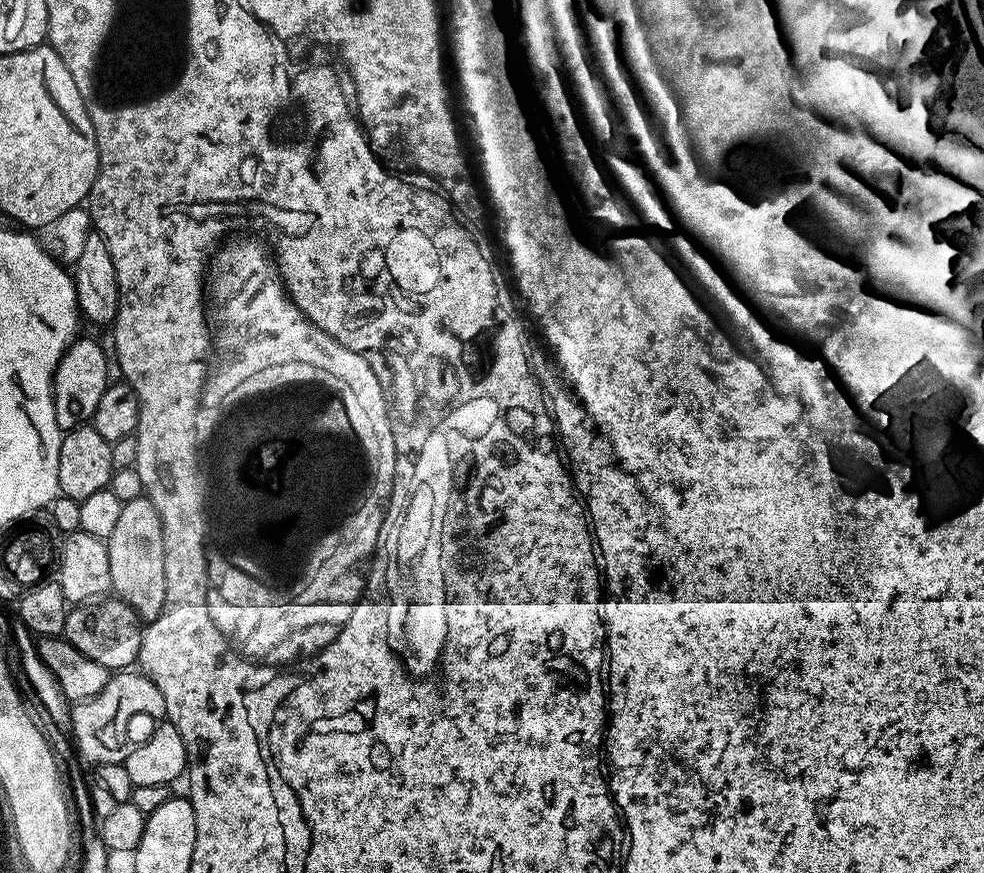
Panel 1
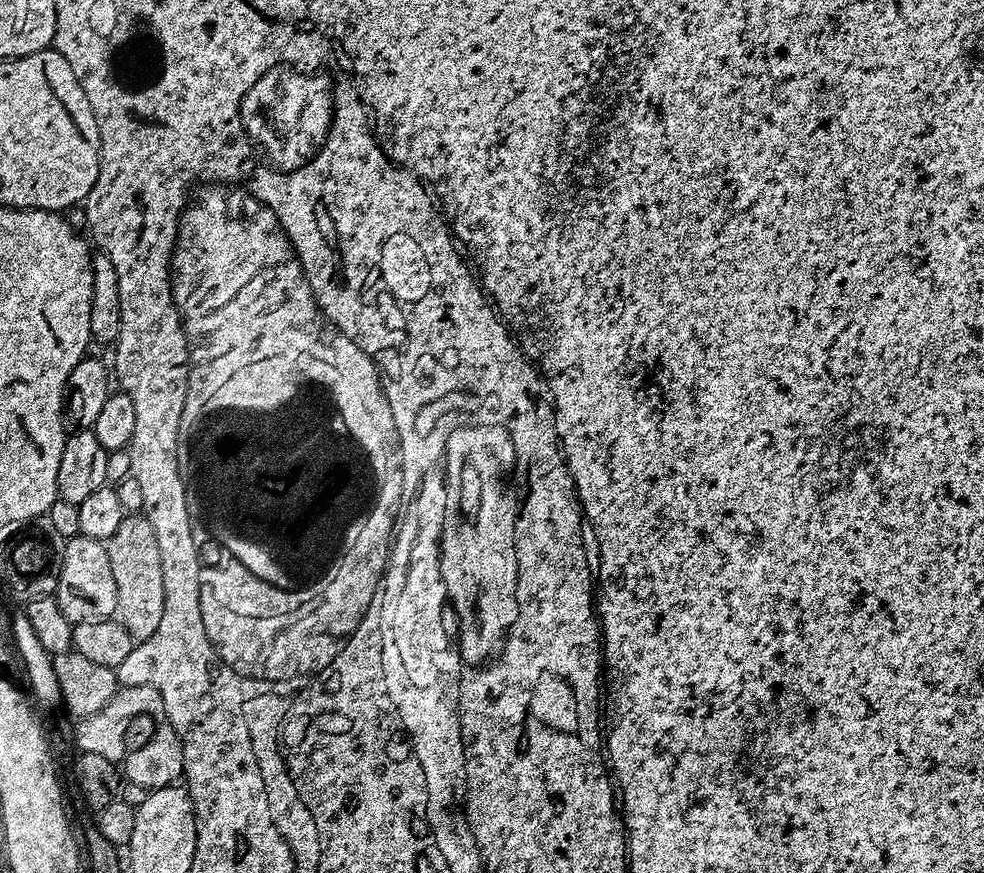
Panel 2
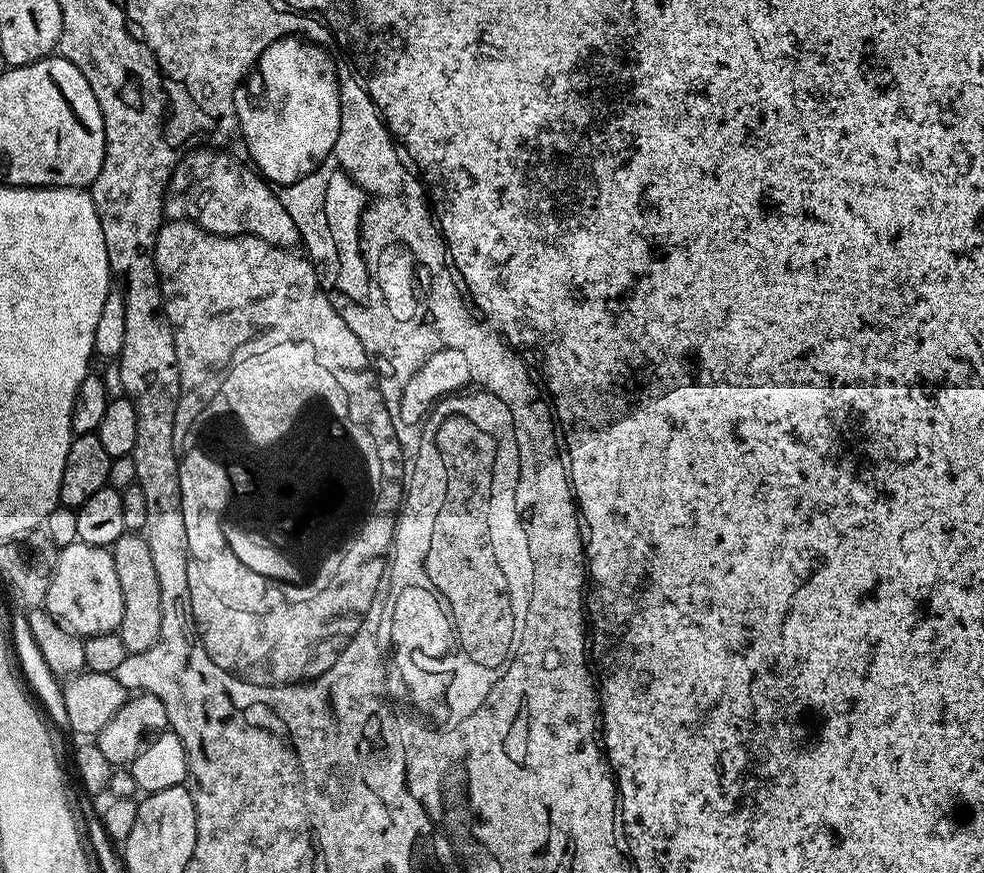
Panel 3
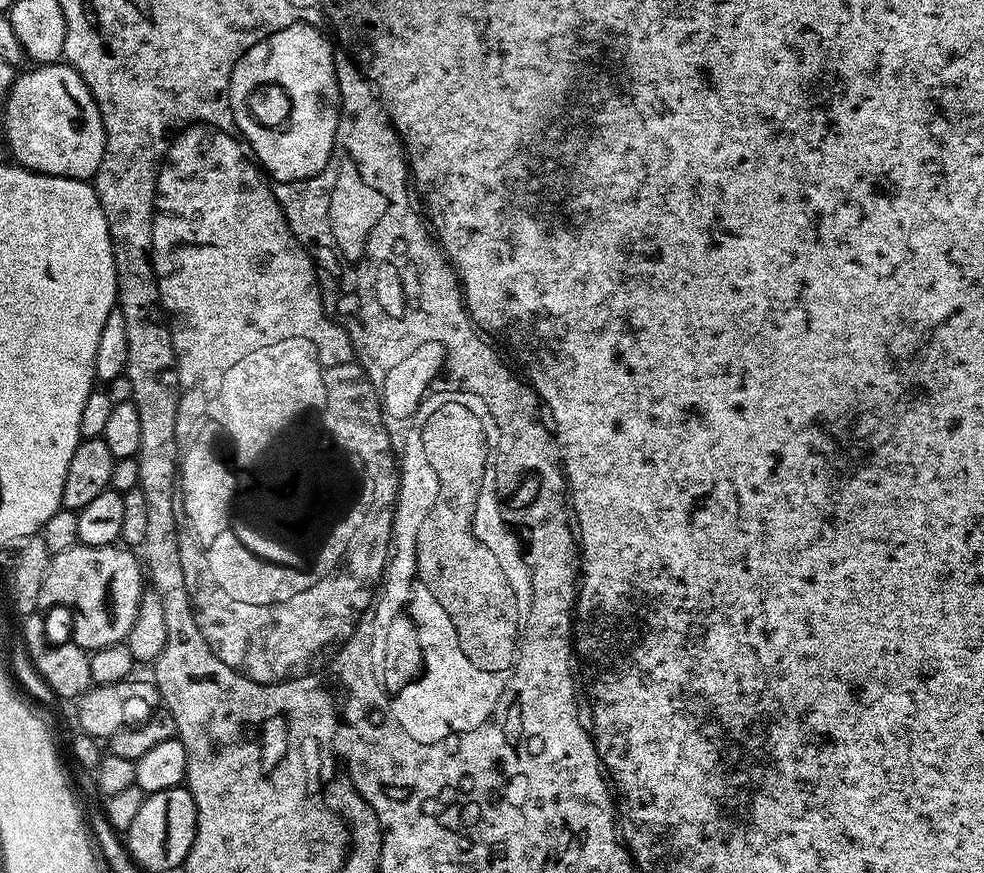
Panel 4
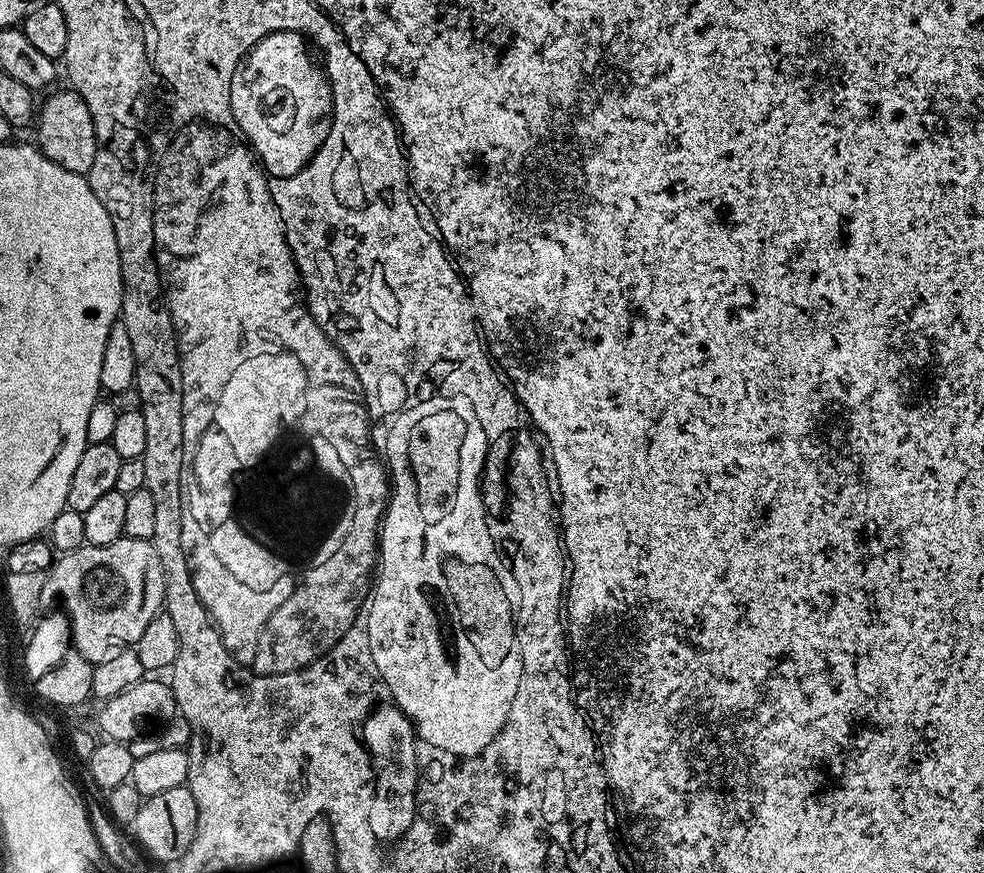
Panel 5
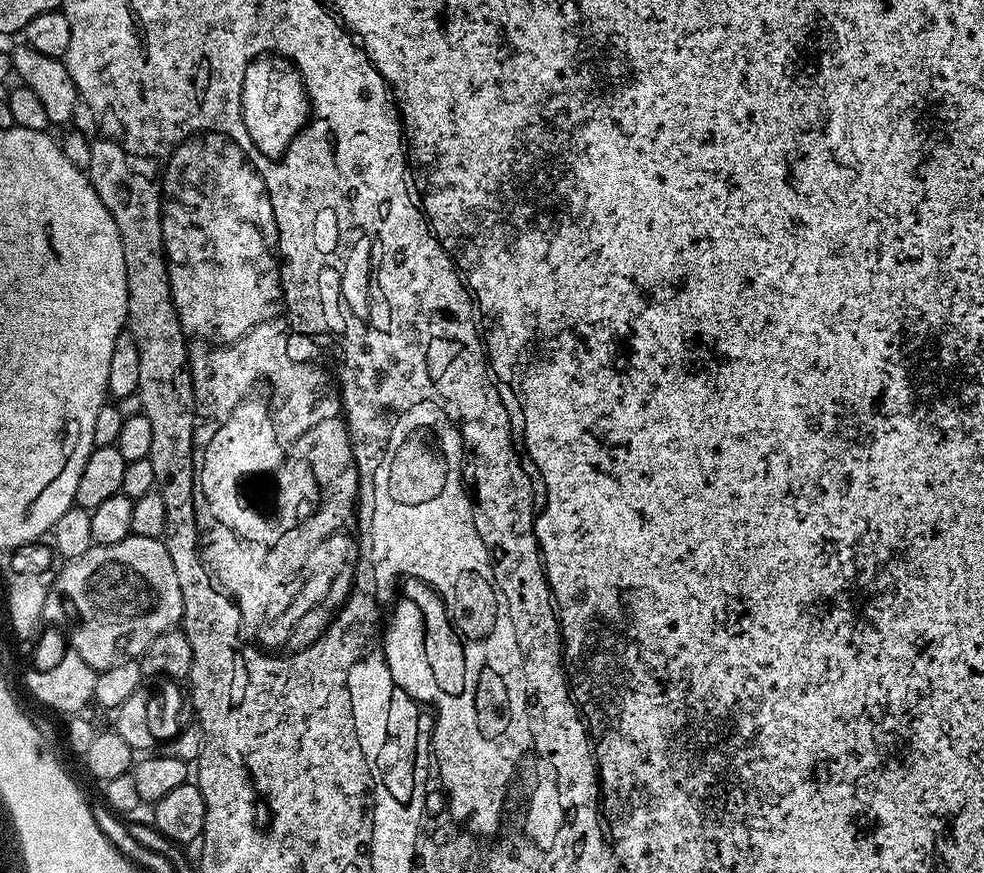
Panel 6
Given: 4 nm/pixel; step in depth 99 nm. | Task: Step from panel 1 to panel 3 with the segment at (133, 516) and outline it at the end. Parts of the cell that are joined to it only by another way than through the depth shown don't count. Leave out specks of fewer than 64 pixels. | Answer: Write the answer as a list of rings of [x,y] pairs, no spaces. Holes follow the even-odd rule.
[[[127,530],[110,545],[110,551],[114,558],[114,568],[118,570],[124,602],[124,617],[118,634],[129,654],[139,654],[150,650],[150,646],[158,642],[158,630],[162,630],[162,594],[158,590],[158,574],[150,558],[152,551],[141,533]]]

